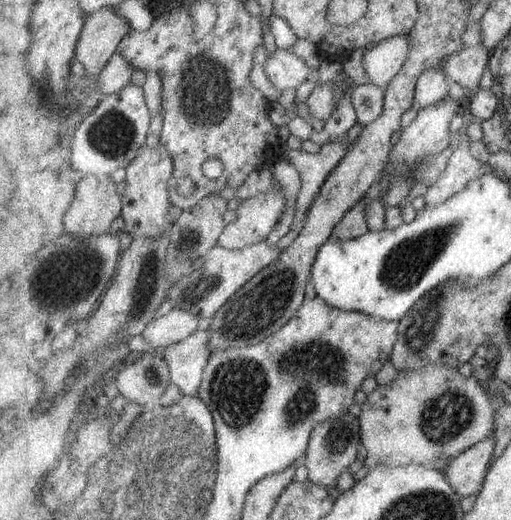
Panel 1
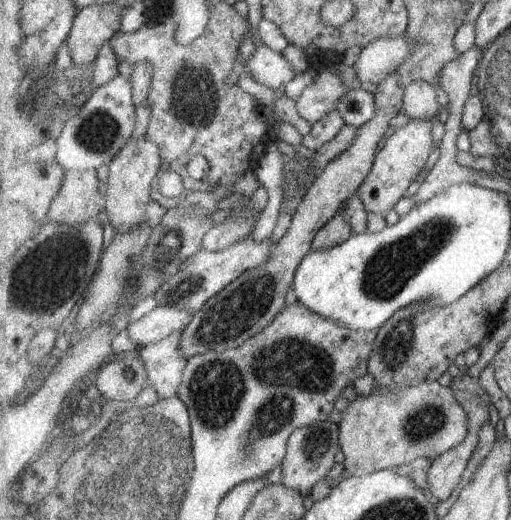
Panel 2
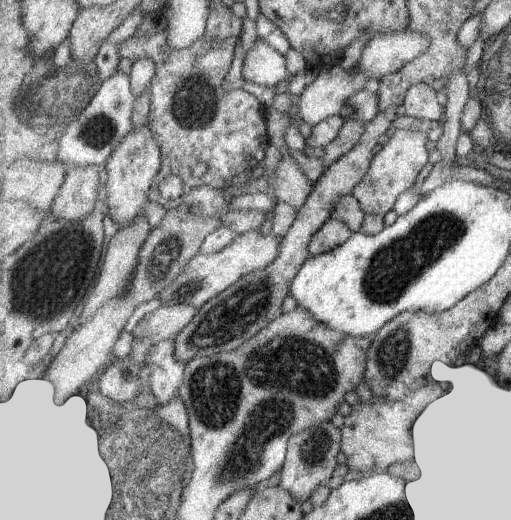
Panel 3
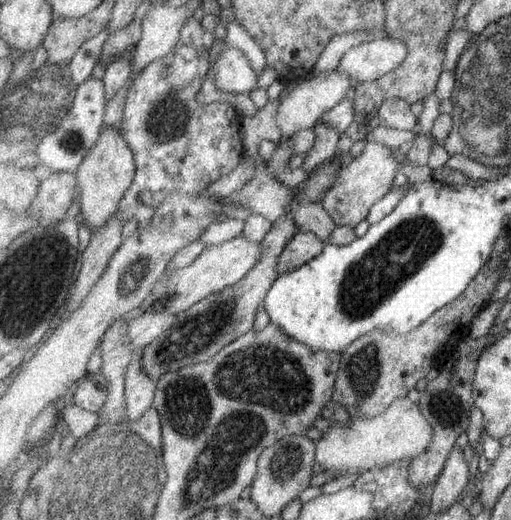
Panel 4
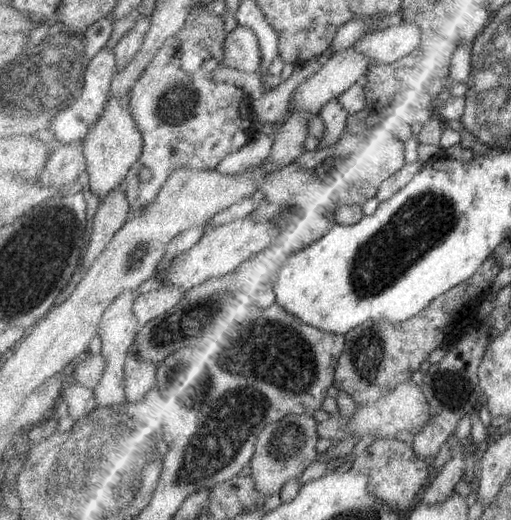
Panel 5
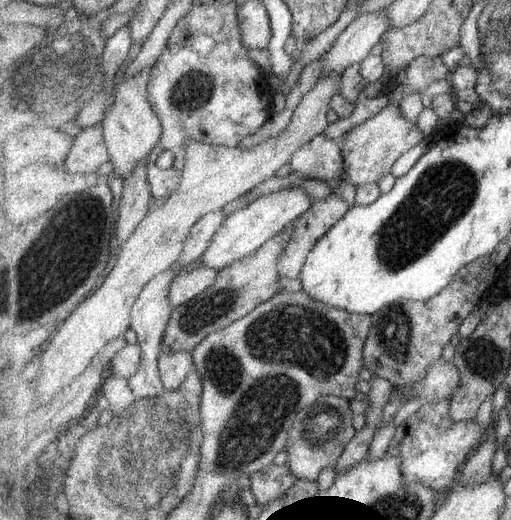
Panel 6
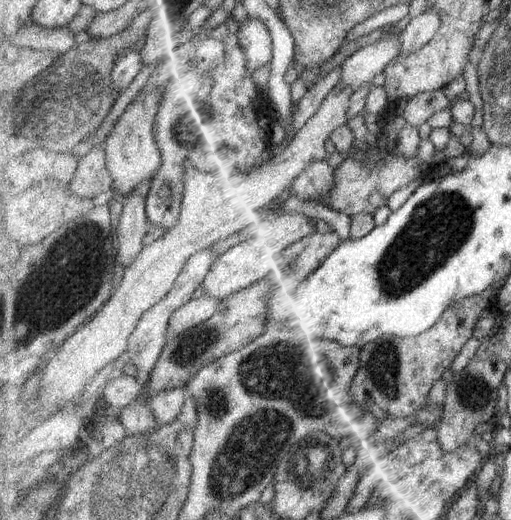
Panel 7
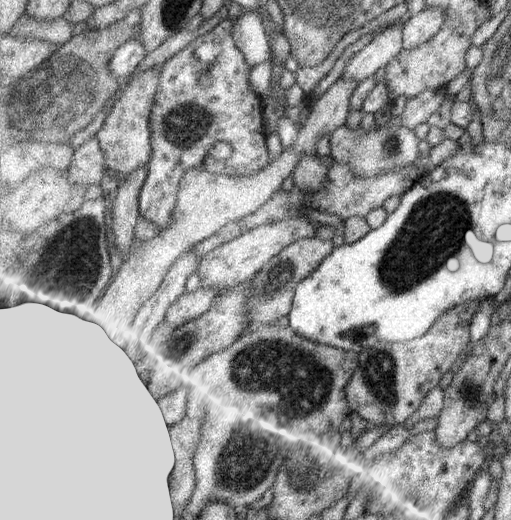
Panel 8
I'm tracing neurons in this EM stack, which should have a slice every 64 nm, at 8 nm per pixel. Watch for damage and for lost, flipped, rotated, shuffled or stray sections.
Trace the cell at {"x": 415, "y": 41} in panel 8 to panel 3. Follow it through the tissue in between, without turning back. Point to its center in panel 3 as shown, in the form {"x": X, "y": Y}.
{"x": 388, "y": 53}

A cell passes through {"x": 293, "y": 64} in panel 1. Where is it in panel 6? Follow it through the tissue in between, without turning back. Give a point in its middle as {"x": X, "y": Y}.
{"x": 255, "y": 23}

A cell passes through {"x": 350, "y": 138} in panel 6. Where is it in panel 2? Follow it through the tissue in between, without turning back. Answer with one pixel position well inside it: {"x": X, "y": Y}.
{"x": 405, "y": 155}

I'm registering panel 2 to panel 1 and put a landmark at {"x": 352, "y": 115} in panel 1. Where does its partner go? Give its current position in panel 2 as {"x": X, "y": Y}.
{"x": 339, "y": 118}

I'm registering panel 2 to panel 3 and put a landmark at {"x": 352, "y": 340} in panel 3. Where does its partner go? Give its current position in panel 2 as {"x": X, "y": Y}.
{"x": 352, "y": 340}

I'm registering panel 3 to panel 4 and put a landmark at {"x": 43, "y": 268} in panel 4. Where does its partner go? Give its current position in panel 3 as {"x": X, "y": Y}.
{"x": 70, "y": 258}

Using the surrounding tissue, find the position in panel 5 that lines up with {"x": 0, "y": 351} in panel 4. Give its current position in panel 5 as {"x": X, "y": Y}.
{"x": 1, "y": 325}

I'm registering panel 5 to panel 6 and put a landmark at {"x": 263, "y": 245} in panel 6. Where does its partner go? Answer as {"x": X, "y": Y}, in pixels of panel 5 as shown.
{"x": 236, "y": 268}

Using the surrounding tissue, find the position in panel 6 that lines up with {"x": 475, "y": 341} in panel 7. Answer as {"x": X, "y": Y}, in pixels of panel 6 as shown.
{"x": 484, "y": 307}

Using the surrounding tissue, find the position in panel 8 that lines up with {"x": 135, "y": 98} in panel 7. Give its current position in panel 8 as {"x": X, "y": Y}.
{"x": 128, "y": 92}

